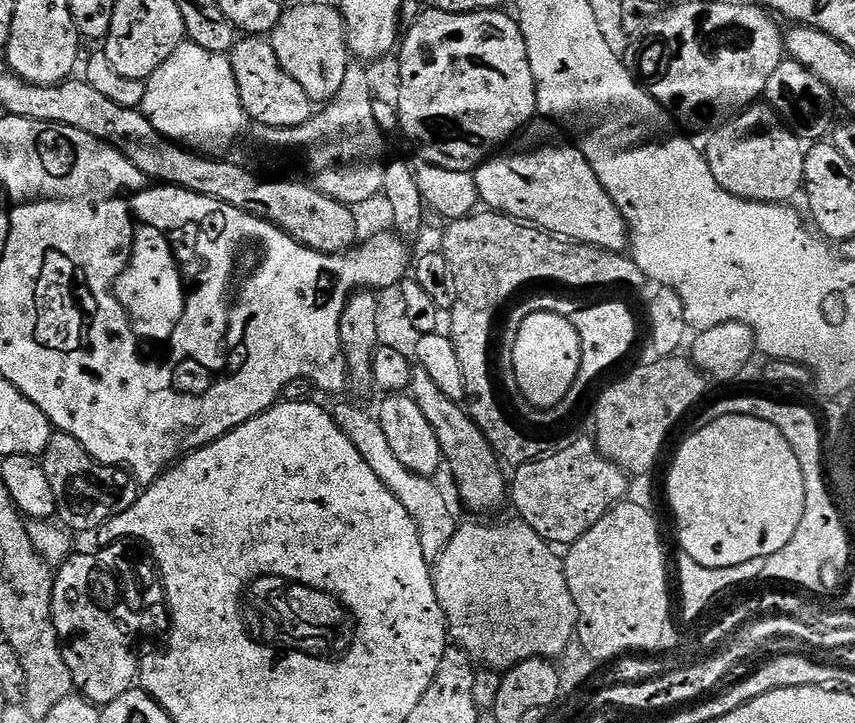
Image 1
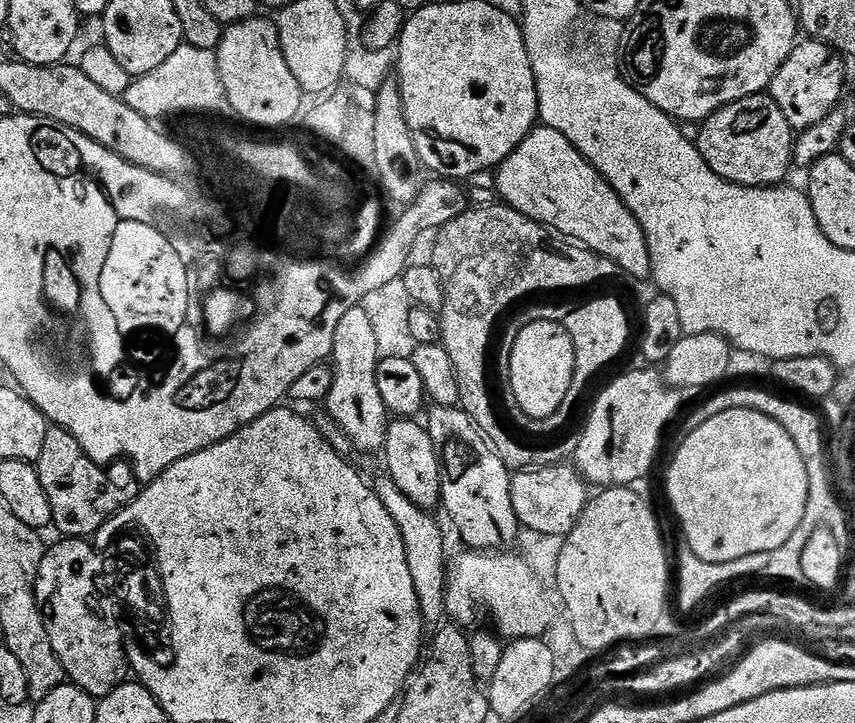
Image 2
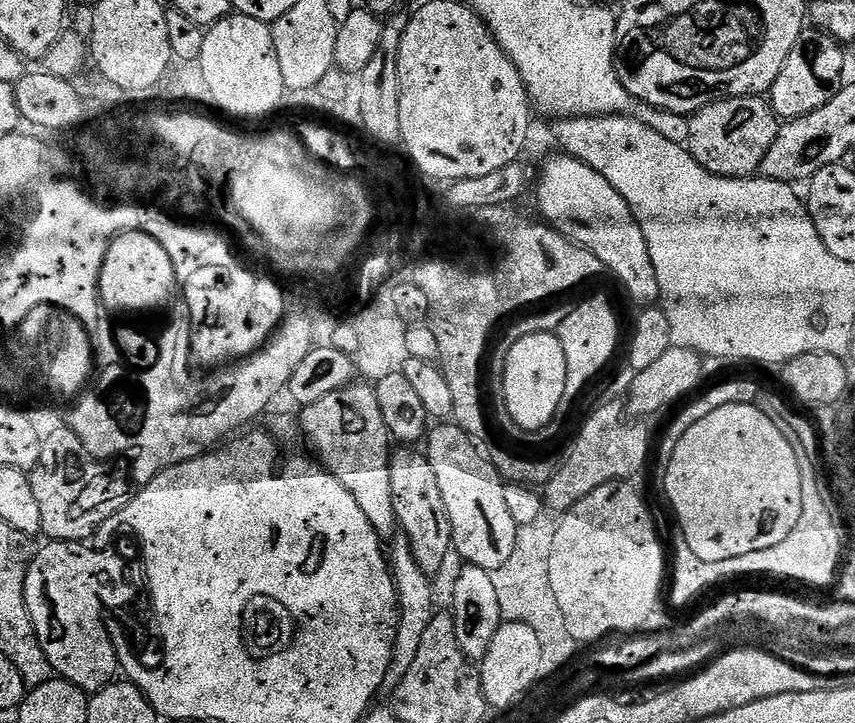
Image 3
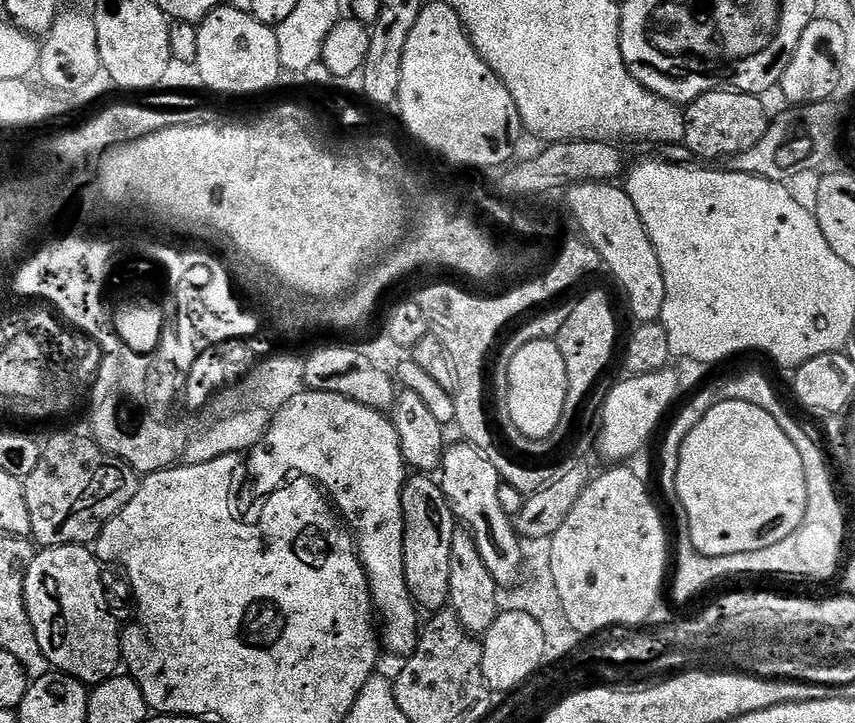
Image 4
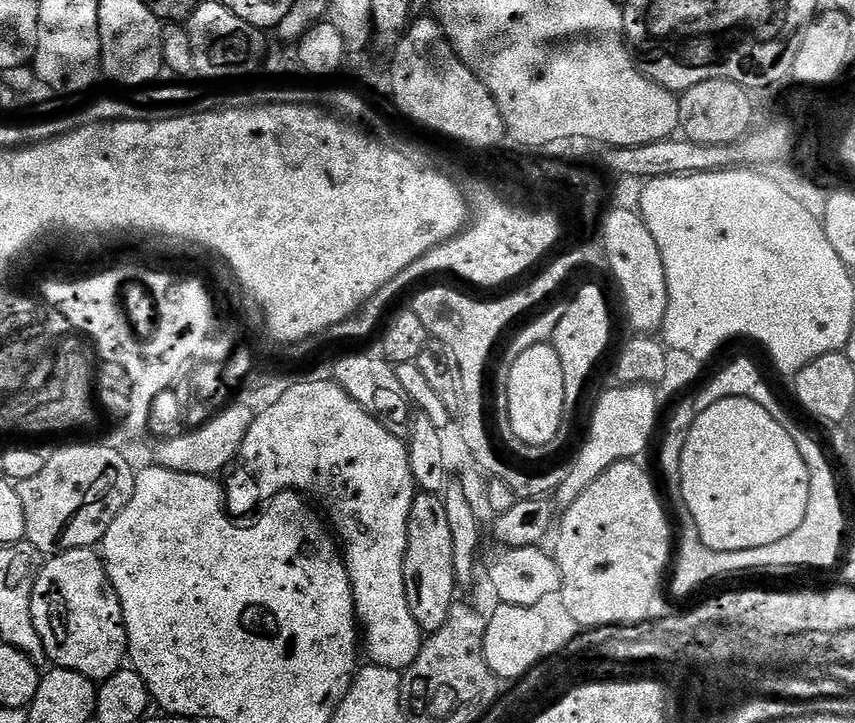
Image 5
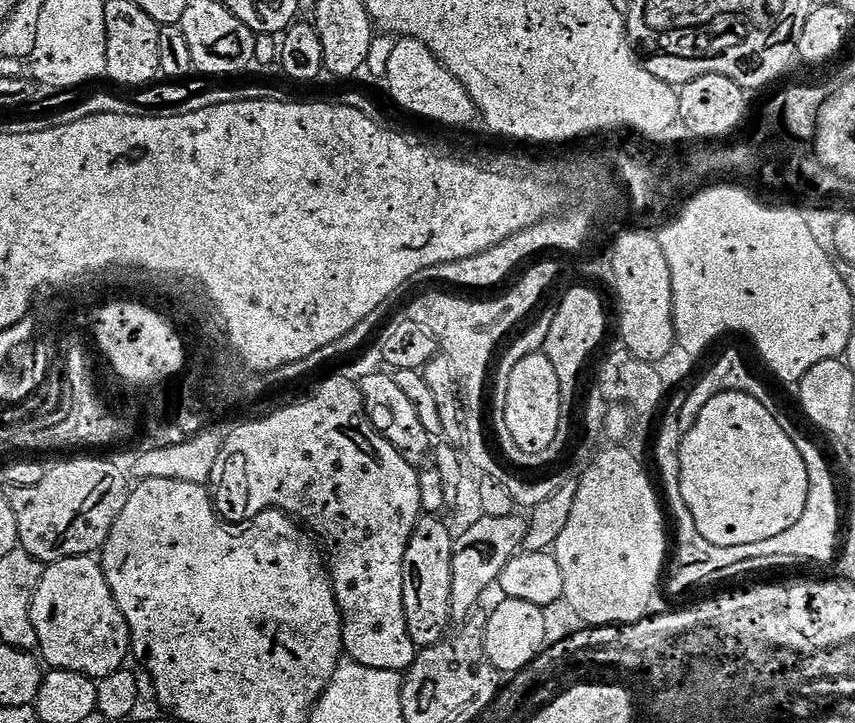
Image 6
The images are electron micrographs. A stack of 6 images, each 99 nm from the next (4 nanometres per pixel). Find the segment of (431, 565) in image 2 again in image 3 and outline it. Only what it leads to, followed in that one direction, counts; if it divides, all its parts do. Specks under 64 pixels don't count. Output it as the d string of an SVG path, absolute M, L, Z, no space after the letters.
M400 536L393 552L391 549L390 566L396 579L397 595L400 597L401 620L400 630L396 635L394 658L384 685L388 688L395 688L409 673L411 666L414 666L415 659L418 658L426 630L429 629L430 622L435 616L436 606L434 606L434 588L430 582L431 577L420 567L407 537Z

